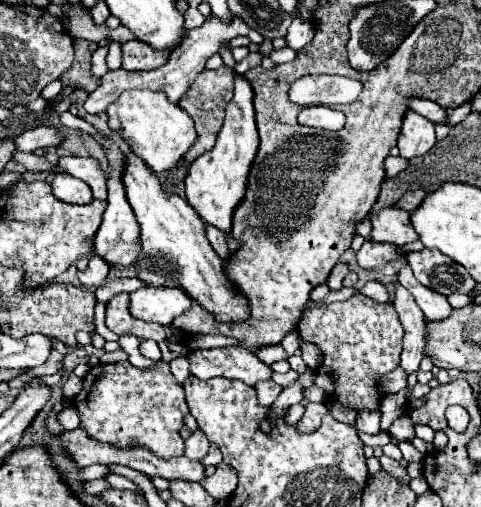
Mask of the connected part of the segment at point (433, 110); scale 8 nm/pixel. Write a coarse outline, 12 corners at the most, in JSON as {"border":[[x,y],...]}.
{"border":[[411,98],[409,108],[443,124],[447,112],[431,100]]}

